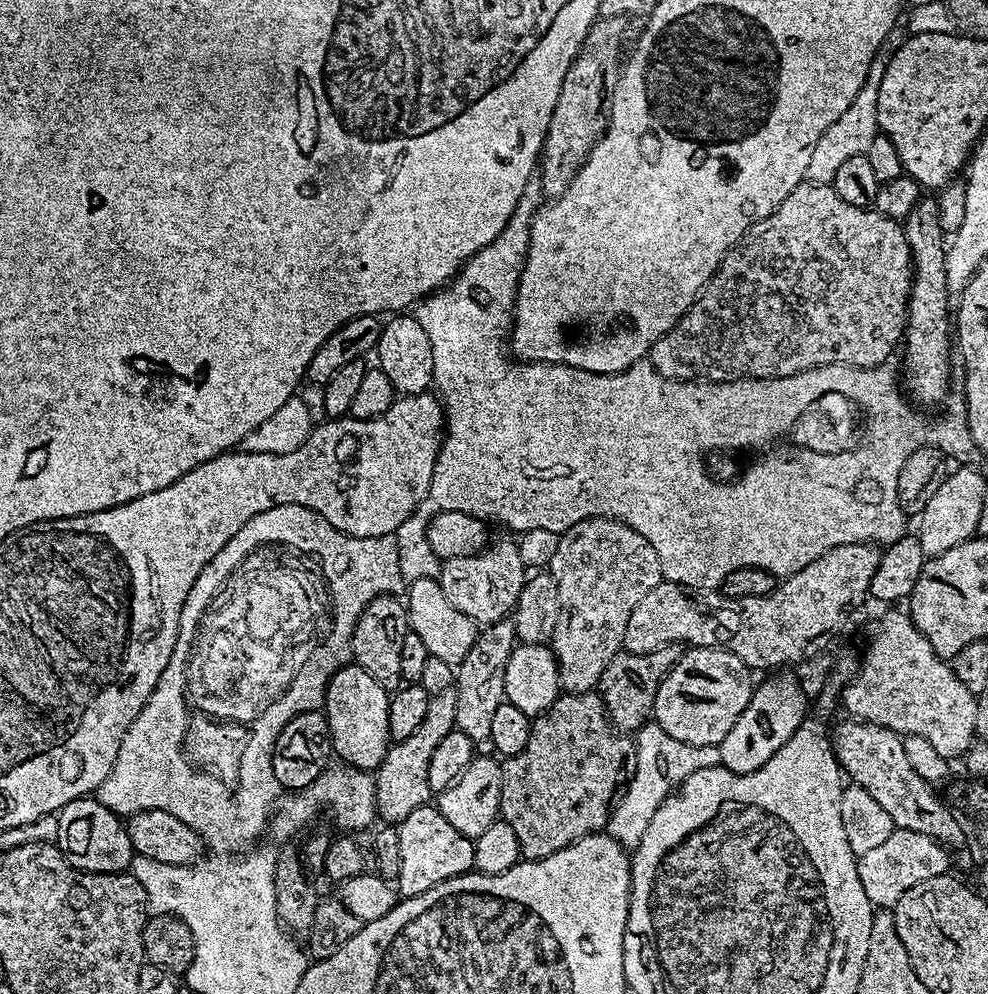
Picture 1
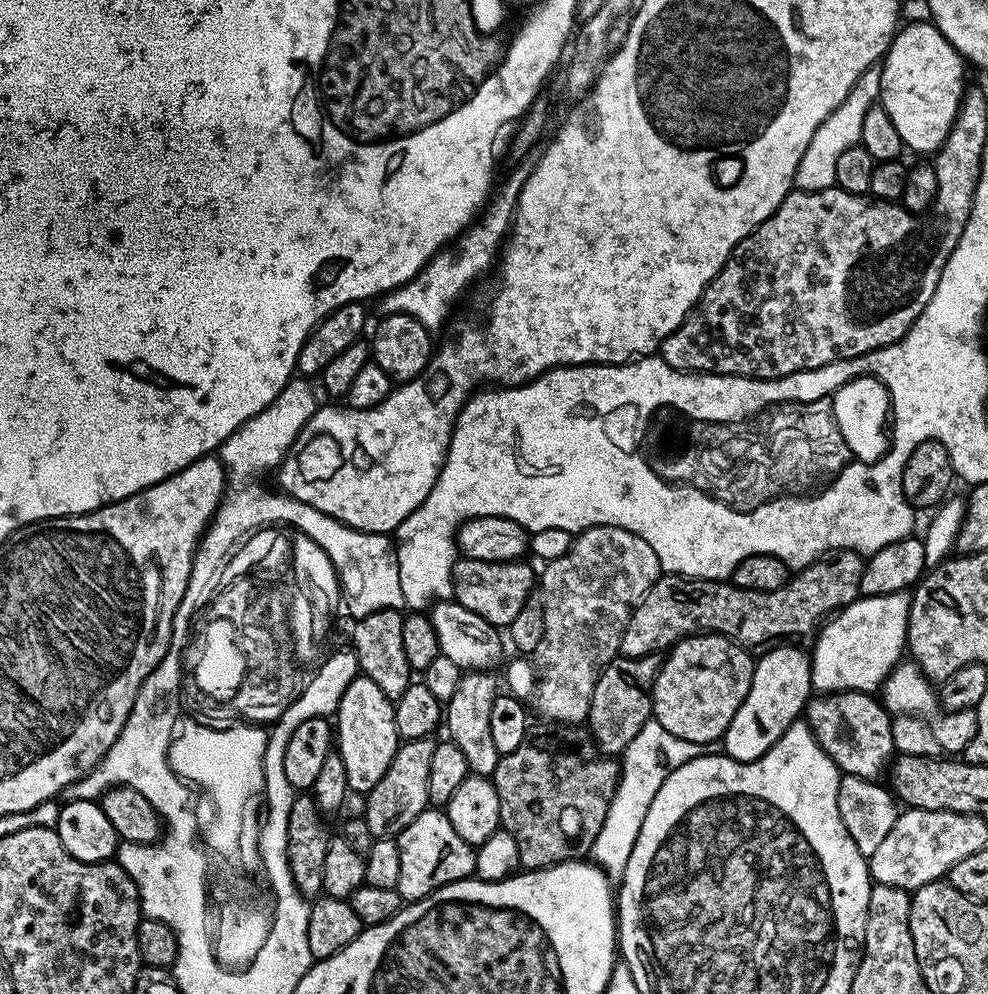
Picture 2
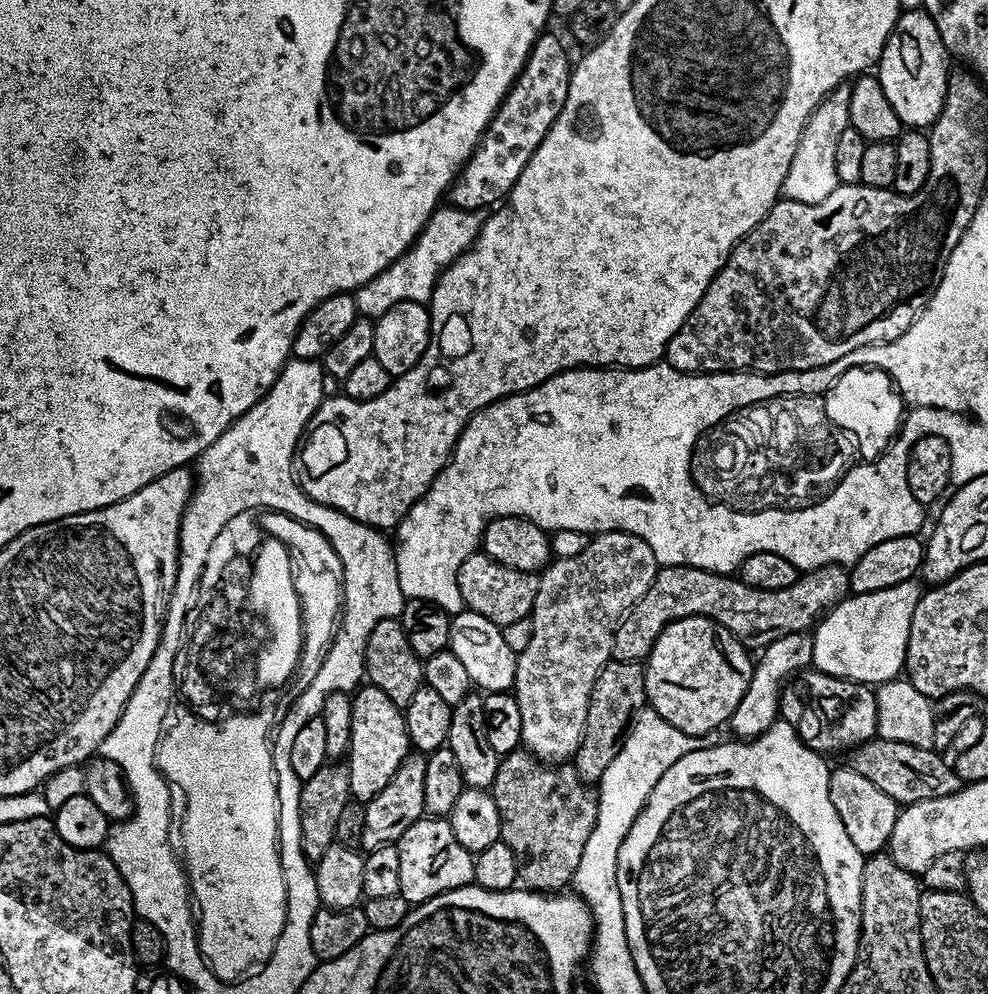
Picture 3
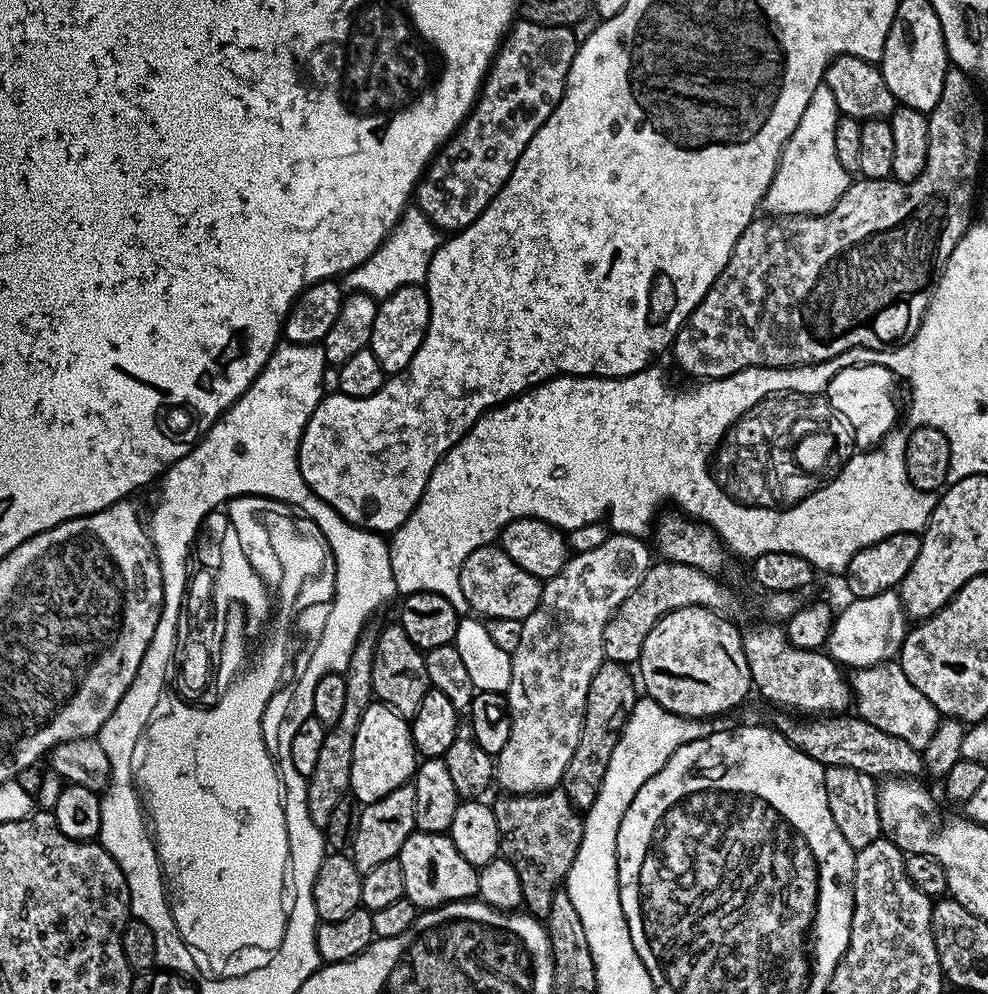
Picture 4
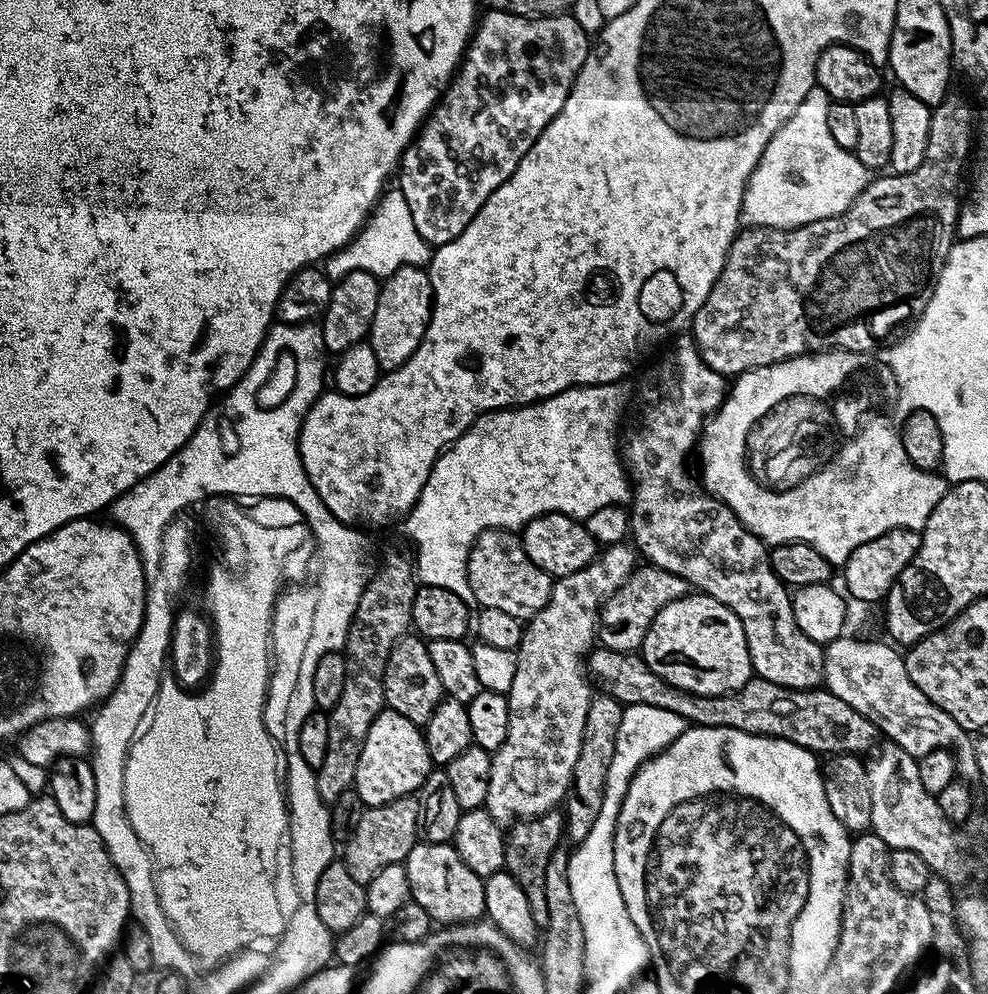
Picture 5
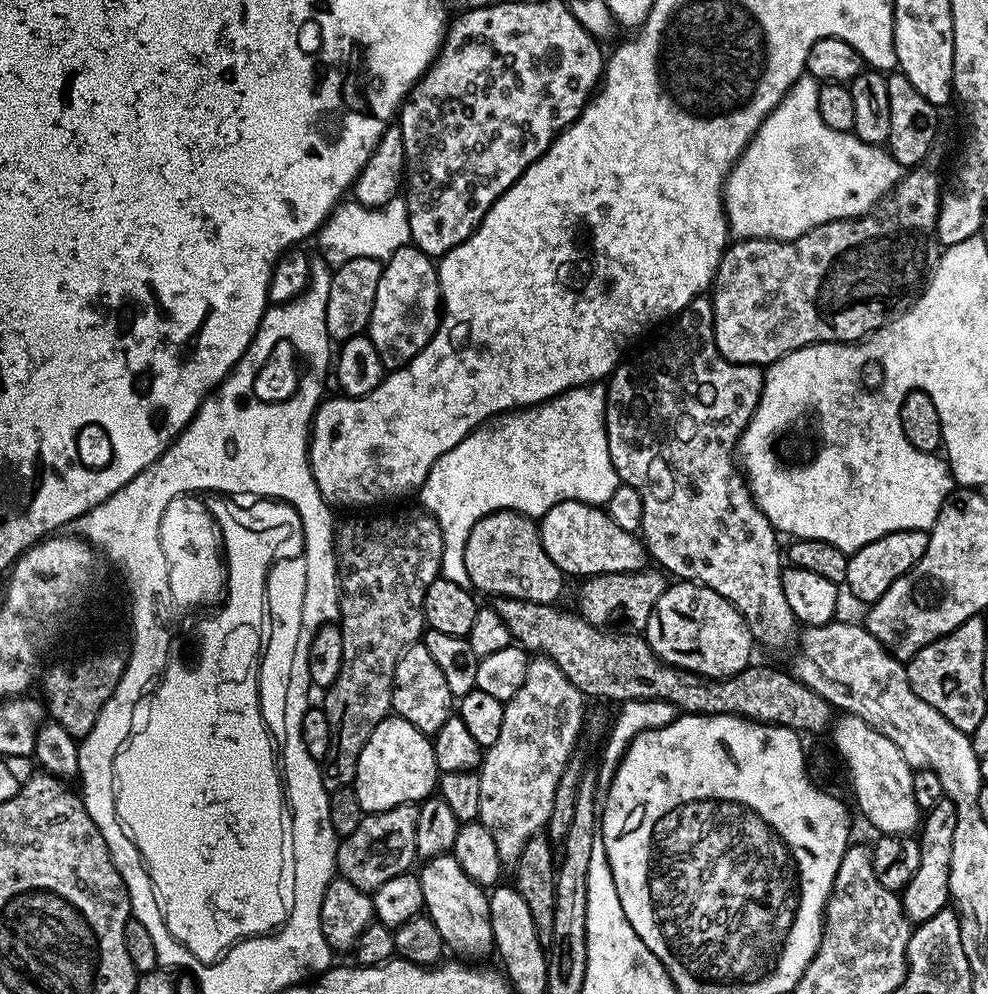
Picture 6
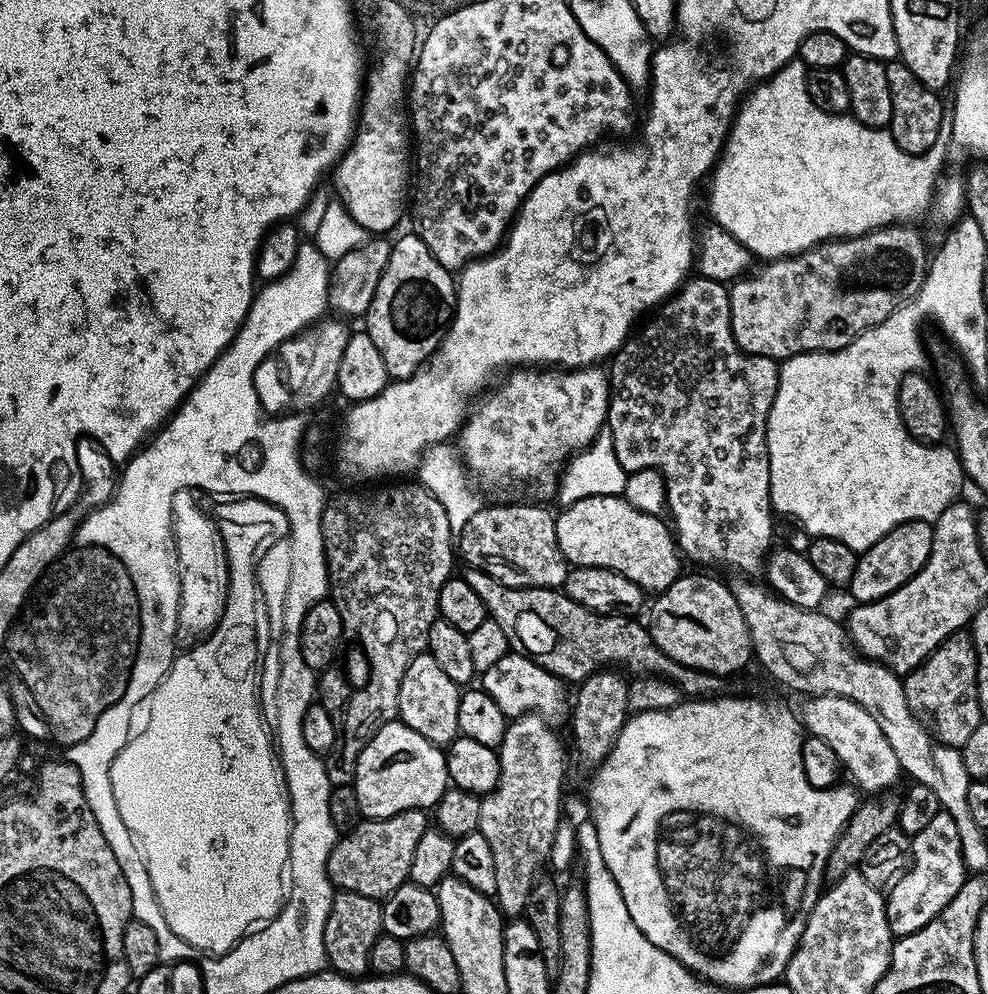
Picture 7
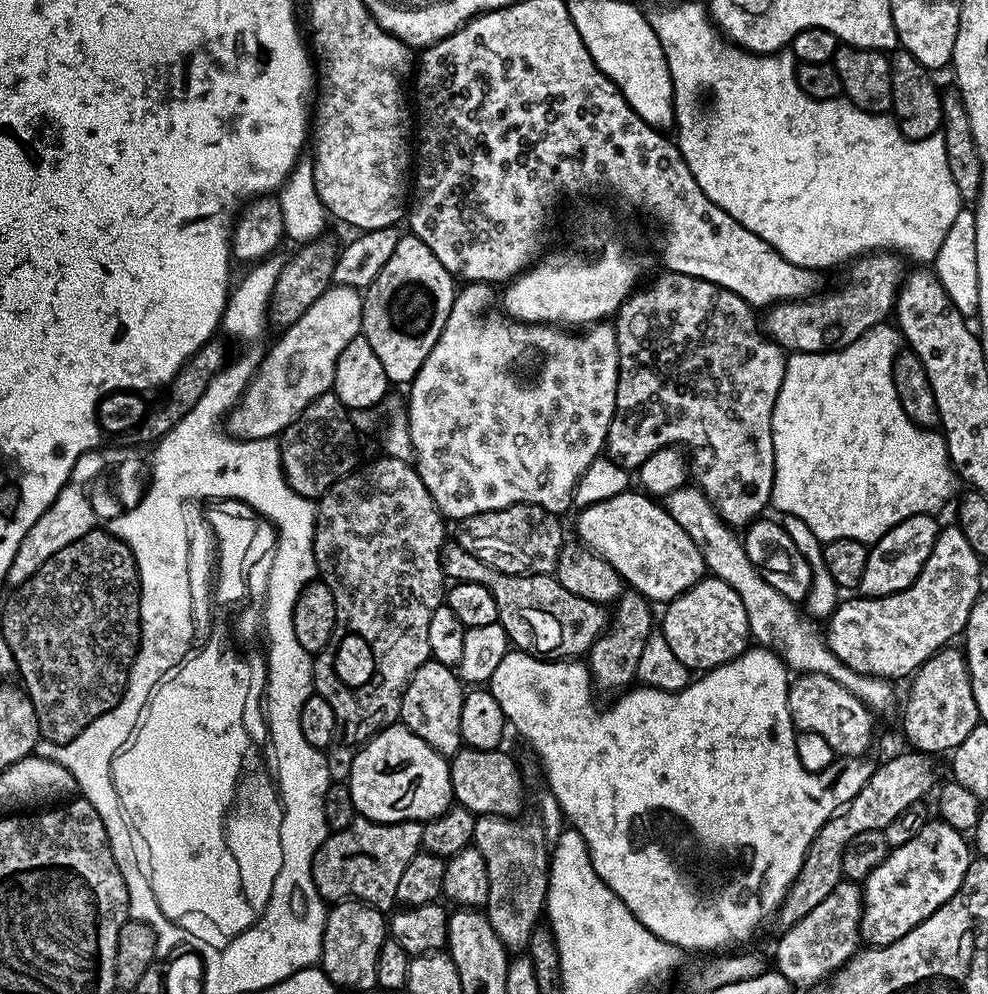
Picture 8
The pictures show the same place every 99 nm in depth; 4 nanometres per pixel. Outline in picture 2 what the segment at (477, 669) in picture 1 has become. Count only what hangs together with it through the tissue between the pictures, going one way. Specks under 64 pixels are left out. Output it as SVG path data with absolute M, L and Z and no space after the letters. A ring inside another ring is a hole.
M492 670L465 671L458 682L458 690L454 690L454 698L446 701L447 739L453 740L458 750L462 750L468 771L474 776L491 777L502 755L490 735L490 706L498 695L496 674Z

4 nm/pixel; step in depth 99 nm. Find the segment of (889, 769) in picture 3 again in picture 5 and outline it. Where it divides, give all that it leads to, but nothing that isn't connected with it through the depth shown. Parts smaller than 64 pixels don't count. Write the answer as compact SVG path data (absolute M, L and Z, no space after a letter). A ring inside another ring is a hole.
M603 646L593 647L586 657L586 672L591 683L605 696L613 696L621 704L662 706L662 710L674 710L689 725L701 728L733 728L755 736L773 736L794 742L817 754L839 754L864 751L878 740L876 727L854 706L846 706L842 698L821 686L807 690L794 690L766 682L761 676L751 680L733 692L721 696L695 696L670 686L650 666L643 655L634 652L615 652Z

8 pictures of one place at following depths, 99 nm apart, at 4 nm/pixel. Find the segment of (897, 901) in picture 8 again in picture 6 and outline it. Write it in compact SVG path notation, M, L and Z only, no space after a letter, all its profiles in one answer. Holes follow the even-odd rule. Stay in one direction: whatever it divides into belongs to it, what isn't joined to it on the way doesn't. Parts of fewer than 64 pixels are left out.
M947 798L940 800L938 806L931 808L923 817L922 827L918 832L922 862L918 862L918 874L910 878L910 882L902 891L902 897L904 897L902 911L912 922L934 918L943 908L949 907L952 882L950 850L954 850L955 821L956 807L954 802Z

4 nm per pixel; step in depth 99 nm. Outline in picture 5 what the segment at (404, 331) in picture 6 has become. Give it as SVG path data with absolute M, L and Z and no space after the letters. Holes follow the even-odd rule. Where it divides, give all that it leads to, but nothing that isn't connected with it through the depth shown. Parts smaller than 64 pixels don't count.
M402 266L380 285L378 310L374 310L370 343L381 373L401 368L422 342L432 317L432 283L423 267Z

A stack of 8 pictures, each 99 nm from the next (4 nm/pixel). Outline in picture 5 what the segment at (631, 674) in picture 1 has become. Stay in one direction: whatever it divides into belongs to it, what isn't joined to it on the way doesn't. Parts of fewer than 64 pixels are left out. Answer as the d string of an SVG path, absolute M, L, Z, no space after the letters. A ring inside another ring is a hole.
M593 695L586 710L586 726L582 730L582 750L578 750L578 762L574 762L572 784L562 801L562 815L567 839L573 845L580 844L590 834L598 813L602 811L602 798L606 794L606 774L614 758L614 742L618 726L622 722L625 705L613 696Z

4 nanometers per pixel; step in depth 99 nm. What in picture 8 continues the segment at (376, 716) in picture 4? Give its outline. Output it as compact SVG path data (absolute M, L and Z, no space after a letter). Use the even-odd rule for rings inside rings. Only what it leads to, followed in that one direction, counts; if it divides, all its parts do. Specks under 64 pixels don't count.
M403 723L388 725L383 732L376 733L352 758L352 769L346 781L352 804L359 815L366 820L393 824L403 820L427 822L438 818L447 808L453 807L452 779L448 773L450 764L445 757L437 754L430 745L422 742L418 734L405 728Z

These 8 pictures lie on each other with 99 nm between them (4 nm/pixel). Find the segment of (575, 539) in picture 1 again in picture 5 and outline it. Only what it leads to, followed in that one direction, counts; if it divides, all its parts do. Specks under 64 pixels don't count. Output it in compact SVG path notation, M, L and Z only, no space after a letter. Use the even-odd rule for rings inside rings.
M624 542L609 544L596 559L582 566L582 570L574 570L574 574L559 577L552 585L552 593L546 606L542 606L542 610L538 610L538 614L534 614L523 625L520 647L514 652L510 690L506 694L510 726L506 730L502 746L492 753L490 790L486 790L484 803L490 818L494 818L501 826L511 825L517 818L551 812L568 795L568 787L572 784L574 774L574 762L578 762L578 750L582 750L586 710L594 695L586 675L585 657L592 651L598 636L600 606L610 594L617 592L631 578L638 567L637 549L632 546L627 548L626 545Z

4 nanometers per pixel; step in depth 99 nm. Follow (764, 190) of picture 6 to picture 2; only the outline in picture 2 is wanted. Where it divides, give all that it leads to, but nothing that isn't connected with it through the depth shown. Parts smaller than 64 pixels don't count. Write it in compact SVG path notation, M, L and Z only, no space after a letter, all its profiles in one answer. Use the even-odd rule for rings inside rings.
M872 64L861 74L858 82L854 82L850 94L846 94L846 102L842 102L842 106L838 106L838 110L834 110L828 115L826 122L822 122L822 126L818 126L818 130L814 130L814 138L810 138L810 146L806 146L806 154L802 154L802 162L798 162L795 187L799 191L817 192L835 185L834 169L838 167L838 158L842 155L842 150L860 143L862 118L866 114L866 110L879 101L881 82L881 65Z

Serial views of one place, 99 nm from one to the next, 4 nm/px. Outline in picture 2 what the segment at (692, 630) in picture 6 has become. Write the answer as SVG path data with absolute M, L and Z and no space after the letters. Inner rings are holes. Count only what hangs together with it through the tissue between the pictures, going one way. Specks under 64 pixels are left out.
M702 632L695 636L685 636L667 649L659 672L656 673L656 684L652 687L653 717L670 734L686 738L686 742L715 745L730 726L738 706L746 698L752 681L754 660L749 649L736 644L729 636L720 636L717 632Z

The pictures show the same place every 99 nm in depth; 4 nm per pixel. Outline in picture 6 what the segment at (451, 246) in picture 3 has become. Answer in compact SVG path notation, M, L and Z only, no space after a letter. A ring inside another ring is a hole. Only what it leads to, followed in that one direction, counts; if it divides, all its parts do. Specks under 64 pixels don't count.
M348 198L333 208L328 221L320 227L319 255L330 266L342 265L350 258L374 258L383 262L399 248L405 247L411 238L407 199L397 198L381 208L367 208L355 198Z

